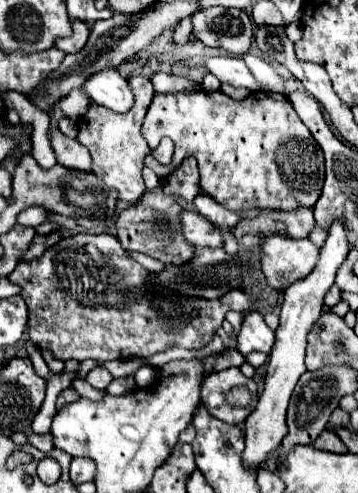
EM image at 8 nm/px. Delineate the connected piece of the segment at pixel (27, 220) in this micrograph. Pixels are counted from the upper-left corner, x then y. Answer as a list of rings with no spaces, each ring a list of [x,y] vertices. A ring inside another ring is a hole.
[[[29,207],[29,209],[21,211],[21,215],[17,217],[17,223],[27,225],[27,227],[35,227],[39,223],[45,223],[45,209],[41,209],[41,207]]]

